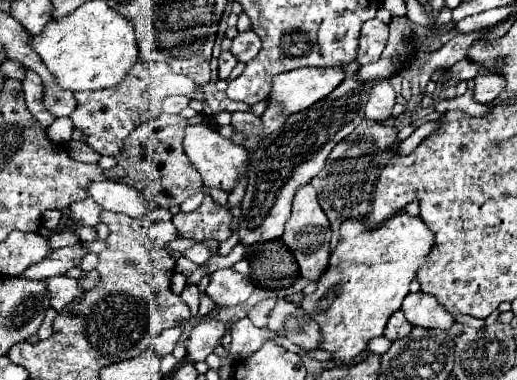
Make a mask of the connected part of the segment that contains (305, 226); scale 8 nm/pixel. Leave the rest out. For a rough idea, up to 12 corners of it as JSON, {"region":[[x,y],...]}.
{"region":[[311,183],[297,189],[281,237],[301,275],[329,263],[331,229]]}

